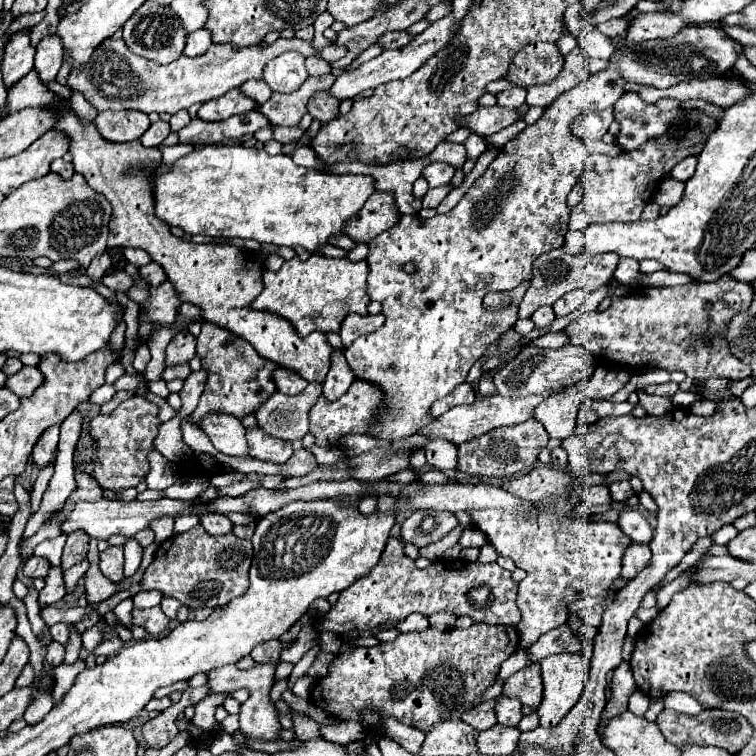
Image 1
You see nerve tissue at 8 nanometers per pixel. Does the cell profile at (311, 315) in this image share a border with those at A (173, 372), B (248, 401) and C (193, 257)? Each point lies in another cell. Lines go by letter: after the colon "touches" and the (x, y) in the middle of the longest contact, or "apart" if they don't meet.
A: apart
B: apart
C: touches (277, 314)

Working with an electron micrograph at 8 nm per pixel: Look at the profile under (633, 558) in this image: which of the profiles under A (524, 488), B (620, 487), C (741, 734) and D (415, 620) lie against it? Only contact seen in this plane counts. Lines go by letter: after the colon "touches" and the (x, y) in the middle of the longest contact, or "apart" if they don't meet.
A: touches (621, 558)
B: apart
C: apart
D: apart

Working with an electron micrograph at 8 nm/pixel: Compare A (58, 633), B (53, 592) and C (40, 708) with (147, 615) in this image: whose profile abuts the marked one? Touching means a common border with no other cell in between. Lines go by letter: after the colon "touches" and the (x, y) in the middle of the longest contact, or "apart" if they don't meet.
A: apart
B: apart
C: apart

